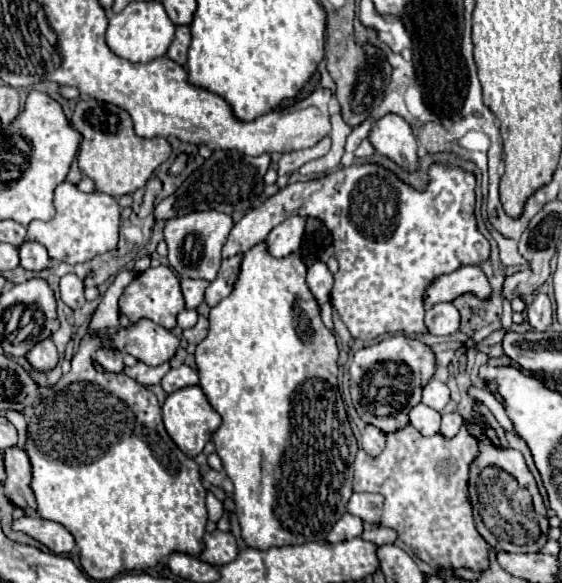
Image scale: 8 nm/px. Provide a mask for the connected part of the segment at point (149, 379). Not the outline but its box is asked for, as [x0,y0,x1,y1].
[125,362,171,386]

